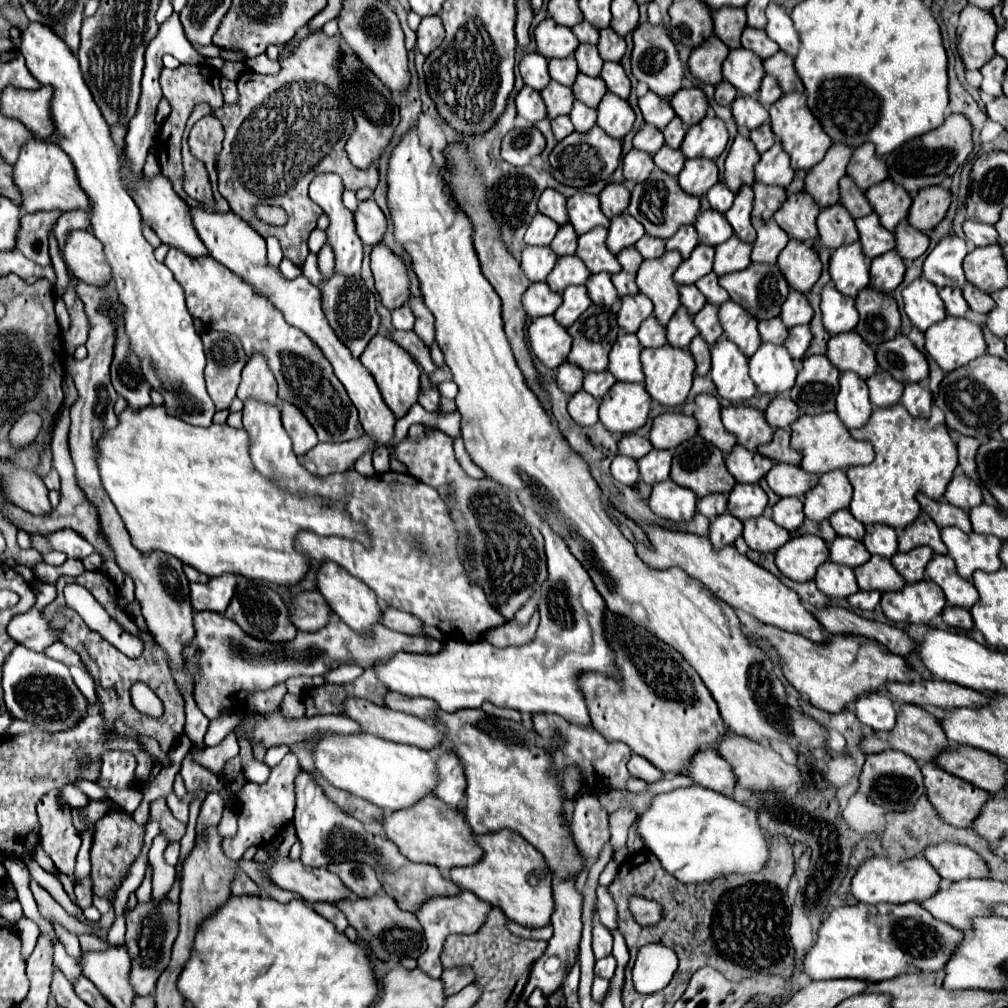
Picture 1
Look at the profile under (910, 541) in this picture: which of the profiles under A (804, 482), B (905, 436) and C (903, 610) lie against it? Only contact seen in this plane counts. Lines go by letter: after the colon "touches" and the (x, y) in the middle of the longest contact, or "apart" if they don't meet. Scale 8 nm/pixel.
A: apart
B: touches (911, 522)
C: apart

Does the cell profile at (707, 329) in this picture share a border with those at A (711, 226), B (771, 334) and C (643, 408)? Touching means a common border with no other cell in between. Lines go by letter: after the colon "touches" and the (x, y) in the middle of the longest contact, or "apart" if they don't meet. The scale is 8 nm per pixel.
A: apart
B: apart
C: apart

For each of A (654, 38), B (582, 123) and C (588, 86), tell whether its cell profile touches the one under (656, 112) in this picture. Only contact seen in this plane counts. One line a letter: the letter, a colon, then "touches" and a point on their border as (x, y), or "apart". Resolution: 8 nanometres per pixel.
A: touches (658, 95)
B: apart
C: apart

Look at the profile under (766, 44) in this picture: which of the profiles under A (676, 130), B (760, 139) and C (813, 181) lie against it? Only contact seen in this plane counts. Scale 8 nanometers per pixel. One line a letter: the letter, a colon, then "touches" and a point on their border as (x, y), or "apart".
A: apart
B: apart
C: apart

